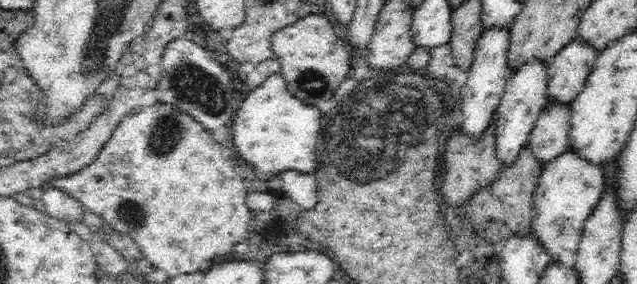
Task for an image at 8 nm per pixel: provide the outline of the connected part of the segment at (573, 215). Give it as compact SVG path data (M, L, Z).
M573 148L563 152L558 158L545 162L537 188L534 192L535 211L534 235L543 242L549 256L573 267L577 259L577 248L589 214L597 206L605 187L605 174L601 166L583 159Z

